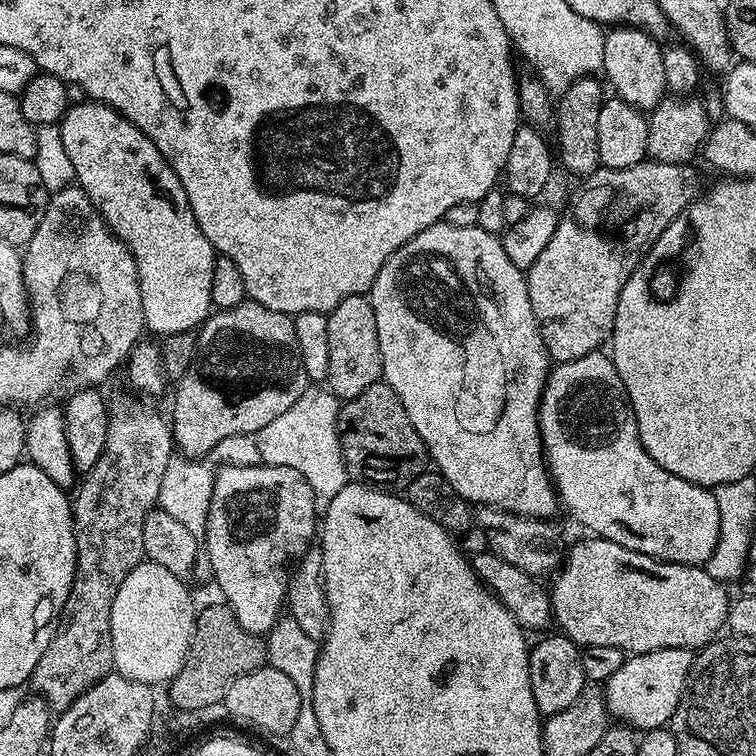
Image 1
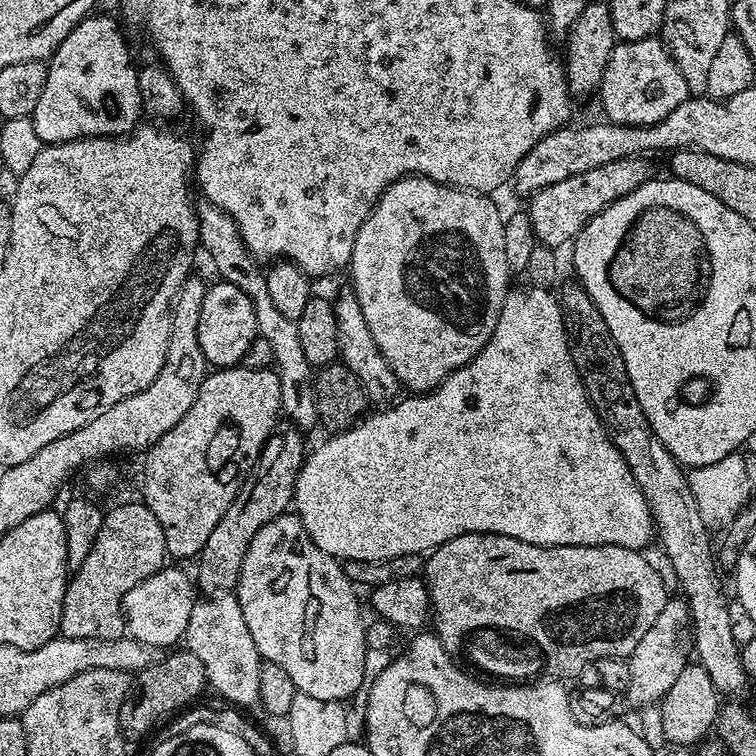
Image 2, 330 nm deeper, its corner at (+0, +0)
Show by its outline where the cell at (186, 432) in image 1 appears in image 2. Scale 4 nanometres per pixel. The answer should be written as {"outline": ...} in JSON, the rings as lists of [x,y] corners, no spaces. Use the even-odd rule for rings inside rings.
{"outline":[[[243,366],[234,368],[221,368],[212,370],[205,375],[202,386],[198,390],[198,398],[194,398],[194,406],[174,426],[174,430],[166,430],[158,442],[147,449],[144,460],[144,496],[142,502],[158,518],[158,526],[162,526],[162,534],[166,538],[166,553],[172,556],[173,561],[184,562],[199,557],[202,546],[206,546],[206,538],[210,538],[210,533],[214,531],[214,526],[222,522],[222,514],[230,510],[230,502],[238,494],[238,490],[244,484],[244,479],[252,471],[256,464],[256,459],[260,454],[228,454],[228,452],[238,452],[238,450],[212,450],[206,446],[208,436],[214,432],[216,422],[220,418],[234,418],[244,434],[244,440],[252,450],[262,451],[264,443],[277,431],[278,423],[276,419],[282,416],[280,405],[280,388],[277,380],[277,373],[271,367],[262,369],[252,369]]]}

